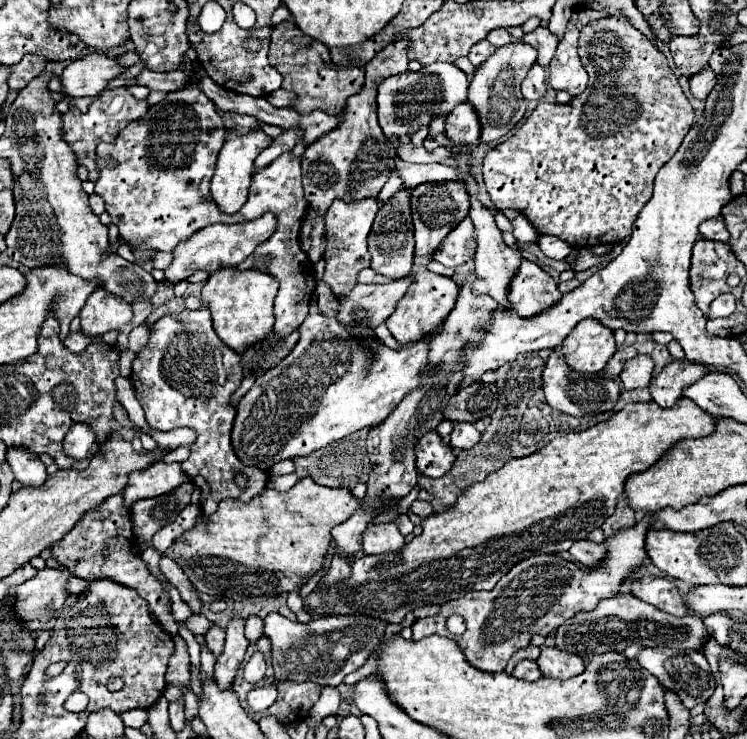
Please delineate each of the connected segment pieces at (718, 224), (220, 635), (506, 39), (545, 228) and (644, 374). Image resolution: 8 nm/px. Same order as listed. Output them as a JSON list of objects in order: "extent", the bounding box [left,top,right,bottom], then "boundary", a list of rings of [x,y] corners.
[{"extent":[699,216,729,242],"boundary":[[[717,216],[717,218],[711,218],[707,222],[703,222],[699,226],[699,232],[703,238],[707,240],[717,240],[717,242],[729,242],[729,232],[725,228],[725,222],[723,222],[723,216]]]},{"extent":[205,624,225,658],"boundary":[[[213,624],[213,628],[205,634],[205,644],[209,648],[209,652],[215,654],[215,658],[223,652],[223,644],[225,644],[225,632]]]},{"extent":[487,28,511,46],"boundary":[[[499,28],[499,30],[491,30],[487,34],[487,40],[493,44],[493,46],[505,46],[511,42],[511,34],[507,32],[507,28]]]},{"extent":[483,14,695,248],"boundary":[[[615,14],[615,16],[609,16],[609,18],[589,22],[581,30],[581,36],[579,36],[579,58],[581,58],[583,68],[587,68],[587,74],[589,74],[587,90],[583,94],[579,94],[577,98],[573,98],[571,104],[567,104],[567,106],[541,102],[531,112],[527,122],[517,130],[517,134],[513,134],[511,138],[507,138],[505,142],[501,142],[499,146],[495,146],[493,150],[487,152],[487,156],[483,160],[483,180],[485,180],[487,192],[491,196],[491,202],[495,204],[497,210],[513,208],[513,210],[521,212],[533,224],[533,228],[539,234],[551,234],[551,236],[557,236],[557,238],[565,240],[571,246],[589,248],[589,246],[595,246],[595,244],[599,244],[603,240],[605,240],[605,244],[617,244],[617,242],[623,242],[625,238],[631,236],[633,222],[637,220],[641,208],[653,196],[653,178],[655,178],[655,174],[677,152],[677,148],[681,146],[685,134],[693,126],[695,118],[693,118],[693,108],[691,108],[689,100],[685,98],[685,94],[683,94],[683,90],[681,90],[681,86],[677,82],[677,76],[669,68],[667,58],[663,56],[663,52],[659,52],[657,46],[653,46],[647,36],[643,36],[637,28],[633,28],[625,16]]]},{"extent":[619,356,653,390],"boundary":[[[637,356],[633,360],[627,360],[621,374],[619,374],[625,390],[633,388],[645,388],[653,378],[653,360],[651,356]]]}]

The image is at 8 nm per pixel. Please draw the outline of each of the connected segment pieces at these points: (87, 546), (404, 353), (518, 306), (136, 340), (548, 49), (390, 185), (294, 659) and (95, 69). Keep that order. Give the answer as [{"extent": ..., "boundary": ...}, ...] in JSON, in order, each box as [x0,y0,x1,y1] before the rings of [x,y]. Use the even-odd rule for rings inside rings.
[{"extent":[53,496,177,636],"boundary":[[[111,496],[107,498],[95,512],[87,512],[87,516],[83,516],[83,520],[79,520],[79,524],[67,532],[59,542],[53,544],[53,558],[59,560],[63,566],[67,566],[73,576],[83,578],[83,580],[97,580],[97,578],[109,578],[113,582],[119,582],[127,588],[133,588],[139,592],[139,596],[149,602],[149,610],[155,616],[155,622],[163,626],[165,632],[169,632],[171,636],[177,636],[177,622],[173,620],[171,612],[169,612],[169,598],[163,590],[163,586],[155,580],[155,576],[151,576],[151,572],[147,570],[145,562],[141,560],[141,556],[135,556],[133,550],[133,526],[129,520],[129,508],[123,502],[123,496]],[[101,550],[109,550],[107,556],[101,554]]]},{"extent":[231,296,439,470],"boundary":[[[313,296],[309,316],[299,332],[301,338],[291,356],[259,376],[257,384],[243,396],[243,424],[233,424],[231,444],[245,466],[269,470],[279,460],[309,456],[361,428],[381,424],[399,400],[421,384],[429,340],[439,334],[433,332],[427,340],[397,352],[381,344],[379,354],[369,354],[361,342],[345,332],[343,324],[319,312],[317,296]]]},{"extent":[509,260,561,318],"boundary":[[[523,260],[519,274],[511,282],[509,300],[521,318],[533,318],[561,300],[555,280],[537,264]]]},{"extent":[129,324,149,352],"boundary":[[[143,324],[129,332],[129,348],[133,352],[139,352],[147,344],[147,340],[149,340],[149,328],[143,326]]]},{"extent":[521,26,557,66],"boundary":[[[539,26],[533,32],[525,34],[521,38],[521,42],[529,44],[529,46],[533,46],[537,50],[537,64],[549,66],[549,62],[551,62],[551,58],[555,54],[555,48],[557,48],[557,38],[549,32],[549,28]]]},{"extent":[379,172,403,204],"boundary":[[[393,172],[393,174],[391,174],[391,178],[387,180],[387,184],[383,186],[383,192],[379,194],[379,202],[381,202],[381,204],[385,204],[385,202],[387,202],[387,200],[397,192],[397,190],[401,190],[401,188],[403,188],[403,182],[399,180],[397,172]]]},{"extent":[263,612,385,686],"boundary":[[[271,612],[263,620],[263,636],[269,638],[271,650],[275,652],[275,680],[293,680],[293,682],[317,682],[321,686],[339,686],[343,678],[365,664],[365,660],[375,652],[377,644],[385,638],[385,628],[381,620],[369,616],[325,616],[311,620],[309,624],[299,624],[289,618],[283,618],[277,612]]]},{"extent":[61,52,127,96],"boundary":[[[103,52],[87,54],[79,60],[73,60],[61,74],[63,90],[67,96],[97,96],[107,88],[107,82],[123,74],[127,68]]]}]

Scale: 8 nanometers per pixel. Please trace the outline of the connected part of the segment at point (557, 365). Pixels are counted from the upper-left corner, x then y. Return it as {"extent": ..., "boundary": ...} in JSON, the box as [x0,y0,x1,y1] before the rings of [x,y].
{"extent":[543,350,621,416],"boundary":[[[553,350],[549,360],[545,362],[545,370],[543,370],[543,390],[547,396],[547,404],[563,414],[569,416],[595,416],[607,410],[613,410],[615,402],[621,396],[619,384],[609,378],[605,372],[597,372],[597,374],[579,374],[567,368],[565,358],[561,354],[561,350]]]}

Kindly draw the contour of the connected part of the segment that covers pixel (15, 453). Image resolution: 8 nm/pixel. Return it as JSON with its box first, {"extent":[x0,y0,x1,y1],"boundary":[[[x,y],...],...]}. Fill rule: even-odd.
{"extent":[7,446,47,486],"boundary":[[[23,446],[7,448],[7,462],[23,486],[41,486],[47,478],[45,464],[39,460],[39,456]]]}

